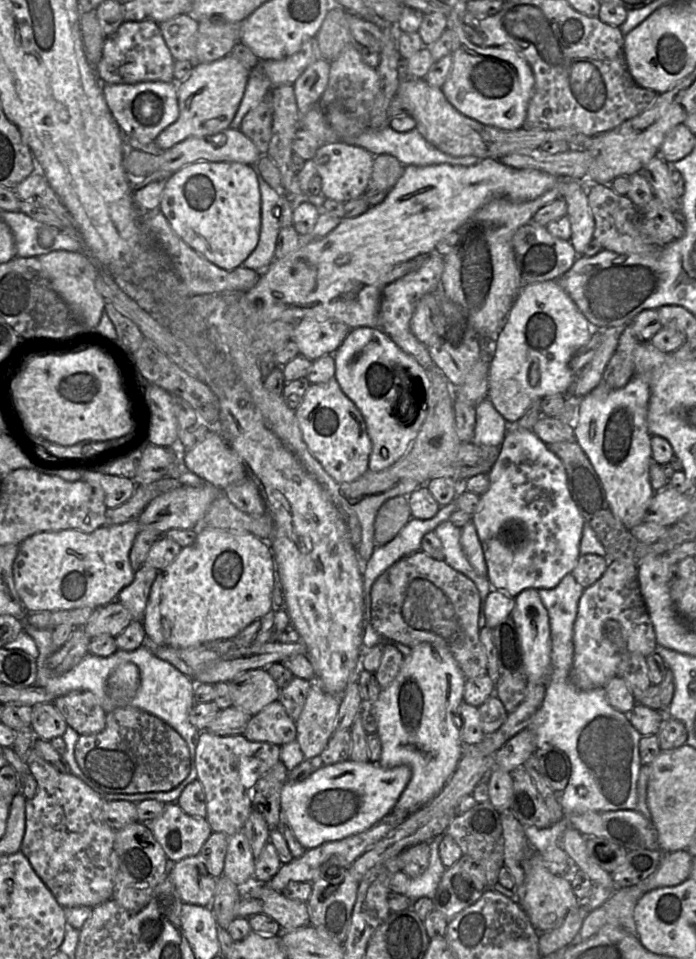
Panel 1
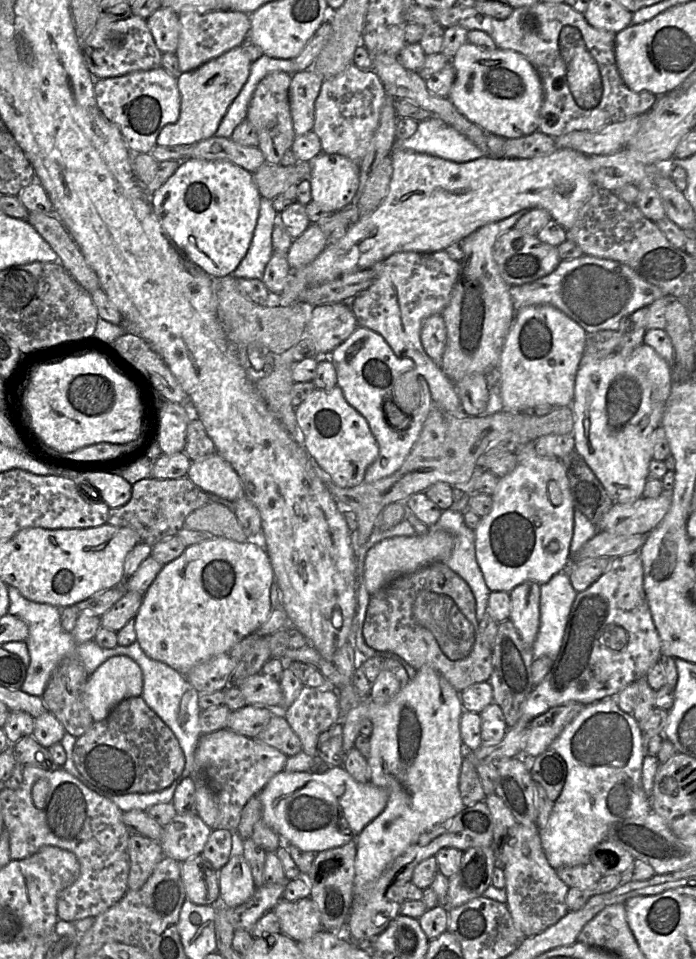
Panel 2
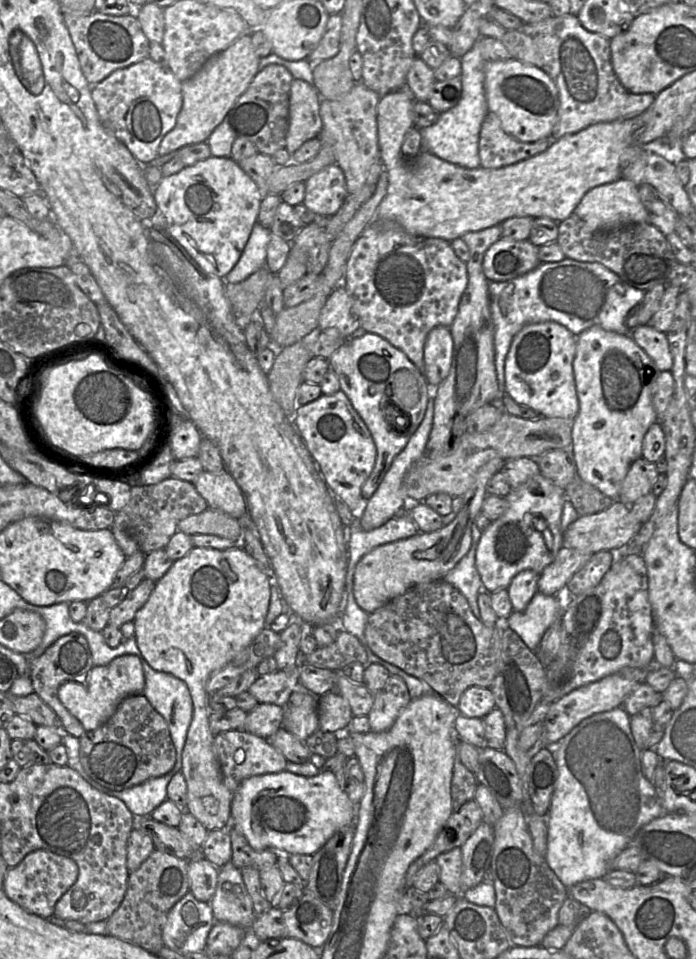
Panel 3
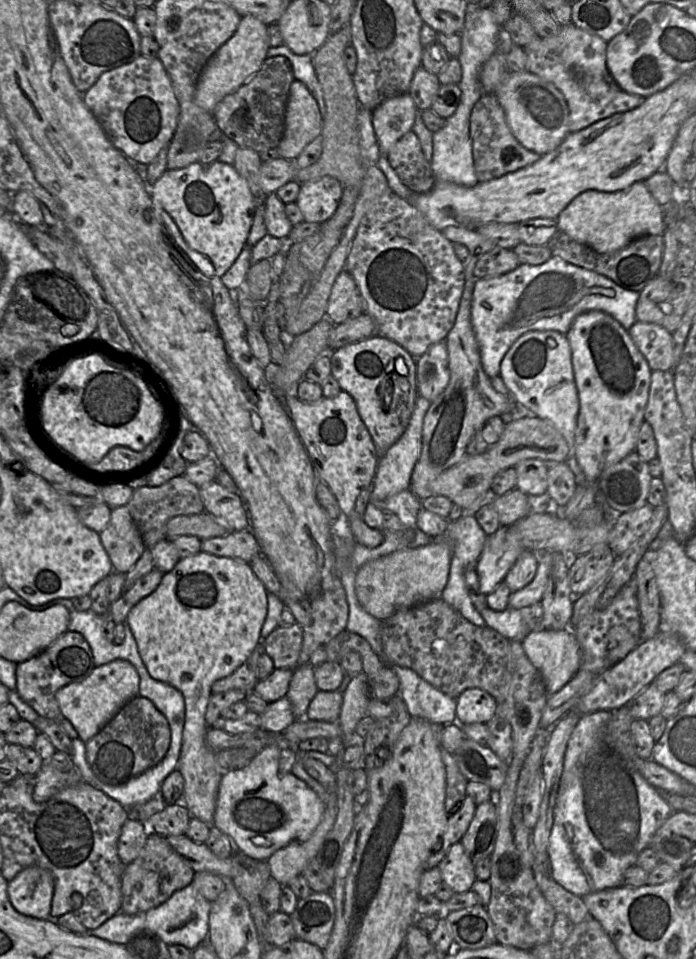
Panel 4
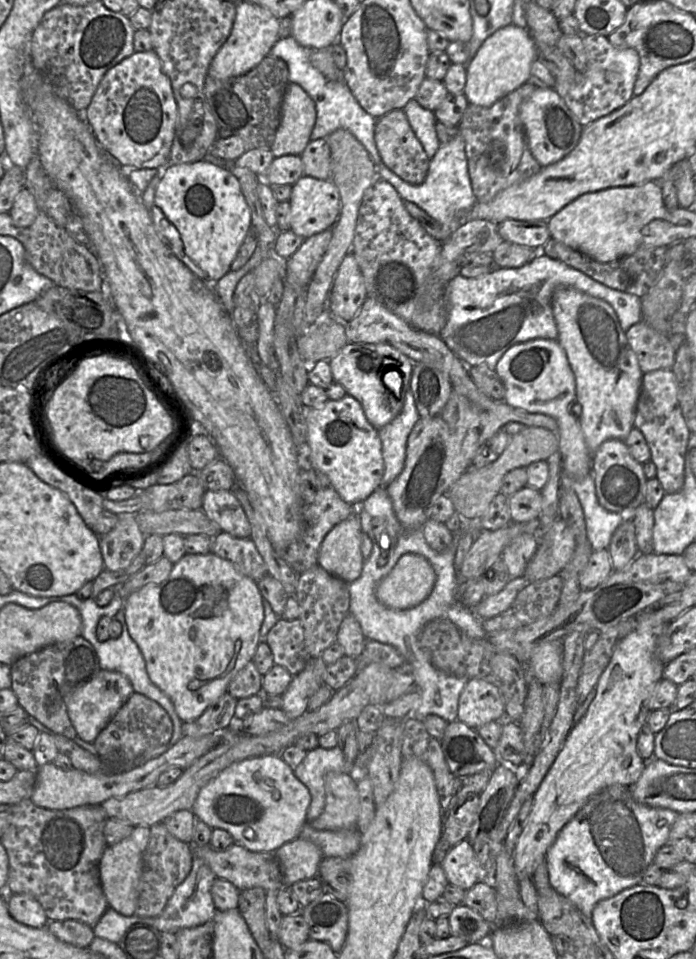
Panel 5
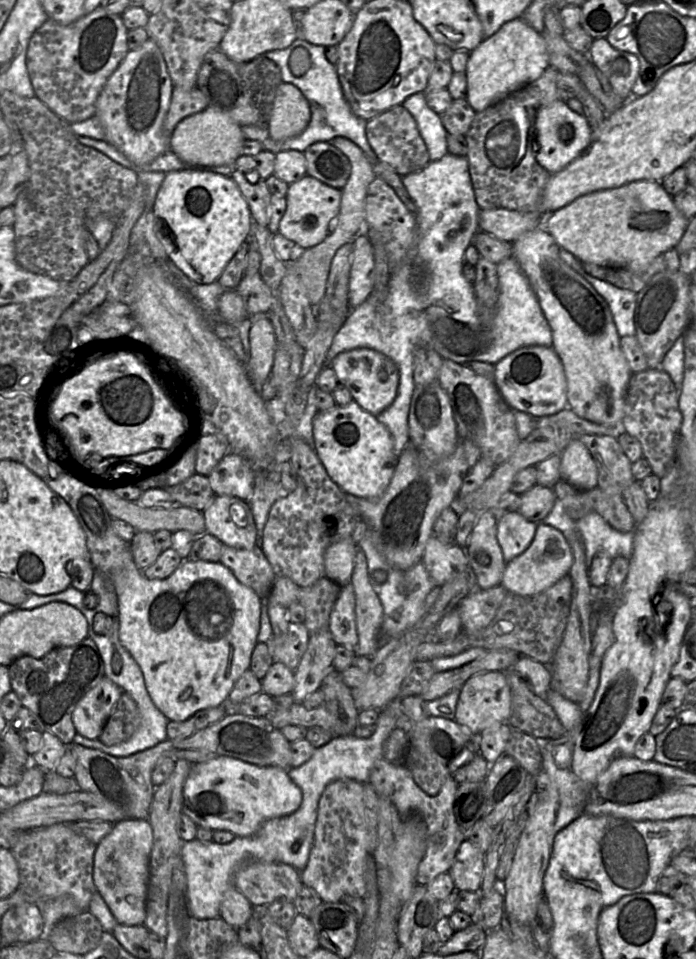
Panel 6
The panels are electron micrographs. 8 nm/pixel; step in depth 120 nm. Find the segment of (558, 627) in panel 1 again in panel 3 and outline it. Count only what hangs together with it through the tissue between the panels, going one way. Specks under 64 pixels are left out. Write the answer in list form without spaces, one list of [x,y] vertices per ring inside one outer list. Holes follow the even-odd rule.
[[[566,585],[552,596],[537,591],[525,610],[512,611],[507,618],[499,620],[515,631],[530,650],[536,652],[545,631],[562,619],[570,596]]]

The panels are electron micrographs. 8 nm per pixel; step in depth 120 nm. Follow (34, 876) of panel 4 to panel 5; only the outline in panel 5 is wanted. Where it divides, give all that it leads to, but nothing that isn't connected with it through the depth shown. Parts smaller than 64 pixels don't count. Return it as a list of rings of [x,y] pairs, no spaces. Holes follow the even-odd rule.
[[[6,890],[3,897],[14,920],[34,928],[46,926],[48,918],[41,904],[35,898],[28,894],[12,894],[7,897]]]

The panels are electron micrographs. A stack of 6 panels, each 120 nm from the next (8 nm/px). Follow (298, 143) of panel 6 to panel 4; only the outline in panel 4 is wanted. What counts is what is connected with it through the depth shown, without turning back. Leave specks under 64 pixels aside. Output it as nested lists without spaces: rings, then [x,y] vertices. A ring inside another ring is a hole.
[[[285,44],[277,47],[270,47],[267,52],[267,58],[273,56],[284,56],[290,61],[293,68],[294,78],[304,83],[310,90],[312,96],[317,101],[323,119],[326,114],[326,106],[323,90],[314,69],[313,56],[308,54],[295,54]]]

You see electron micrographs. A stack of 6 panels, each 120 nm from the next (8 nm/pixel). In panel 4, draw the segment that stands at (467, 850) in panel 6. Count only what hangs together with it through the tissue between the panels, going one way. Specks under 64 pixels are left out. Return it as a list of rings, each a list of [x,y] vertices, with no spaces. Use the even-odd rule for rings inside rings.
[[[459,841],[453,844],[438,865],[443,882],[455,893],[467,892],[477,879],[475,863]]]

